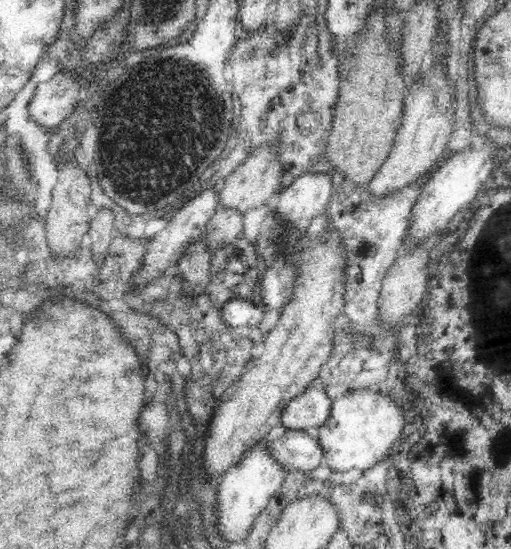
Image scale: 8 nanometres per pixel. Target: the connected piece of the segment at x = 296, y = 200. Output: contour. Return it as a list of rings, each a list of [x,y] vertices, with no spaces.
[[[308,170],[295,176],[280,193],[275,211],[304,228],[313,216],[326,213],[331,195],[331,175]]]

